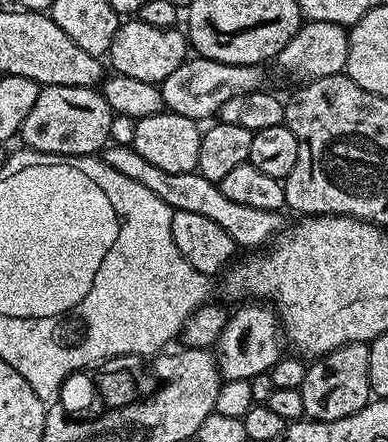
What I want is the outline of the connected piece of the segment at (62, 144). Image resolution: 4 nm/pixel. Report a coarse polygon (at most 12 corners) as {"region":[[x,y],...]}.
{"region":[[42,87],[25,146],[97,156],[114,120],[101,90]]}

